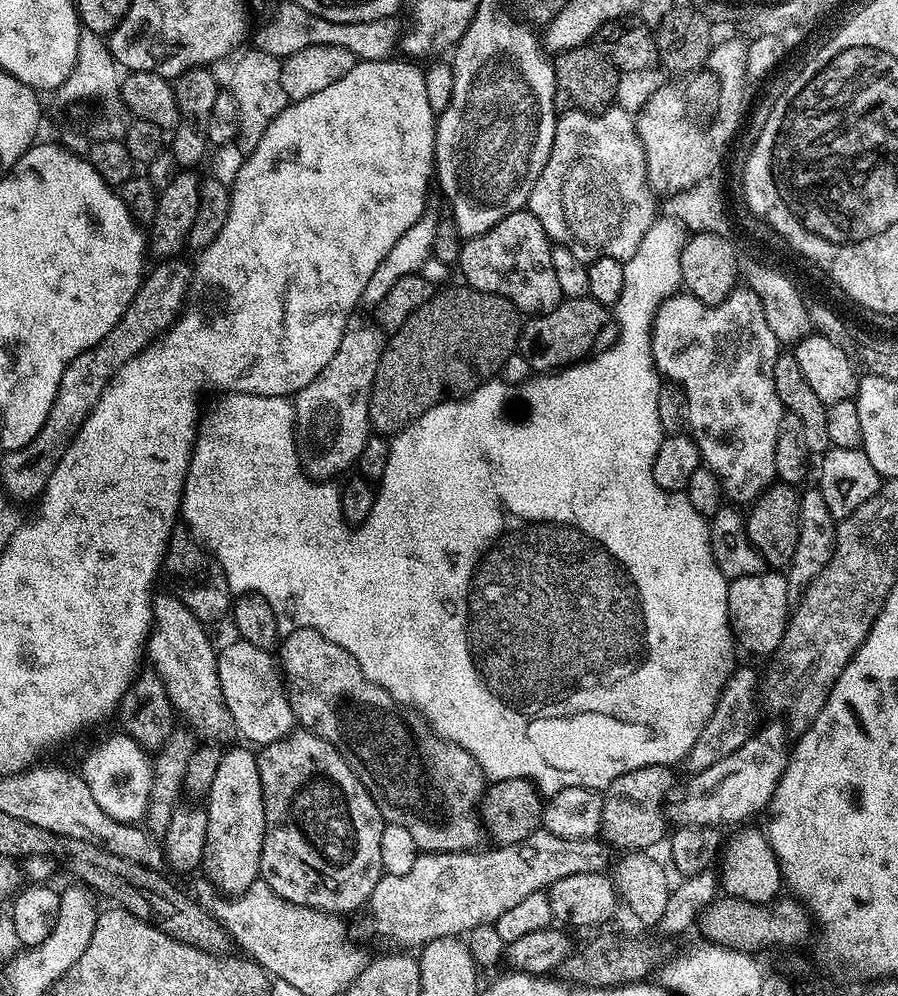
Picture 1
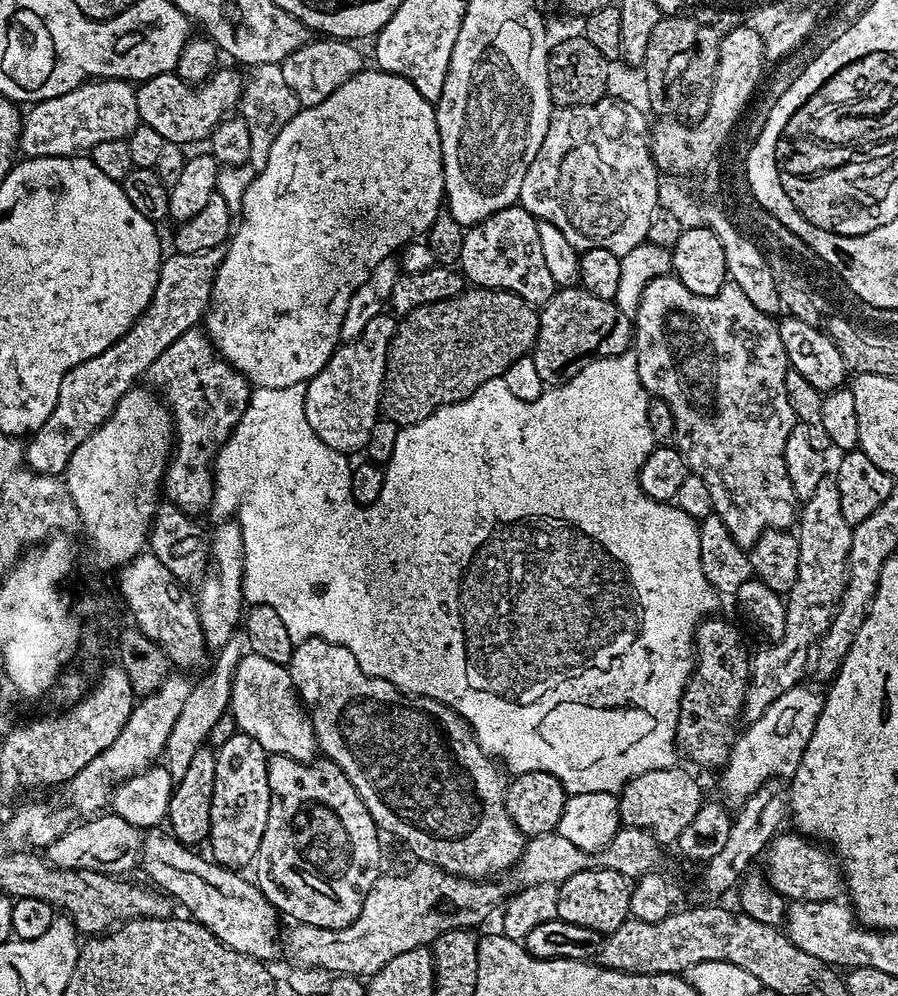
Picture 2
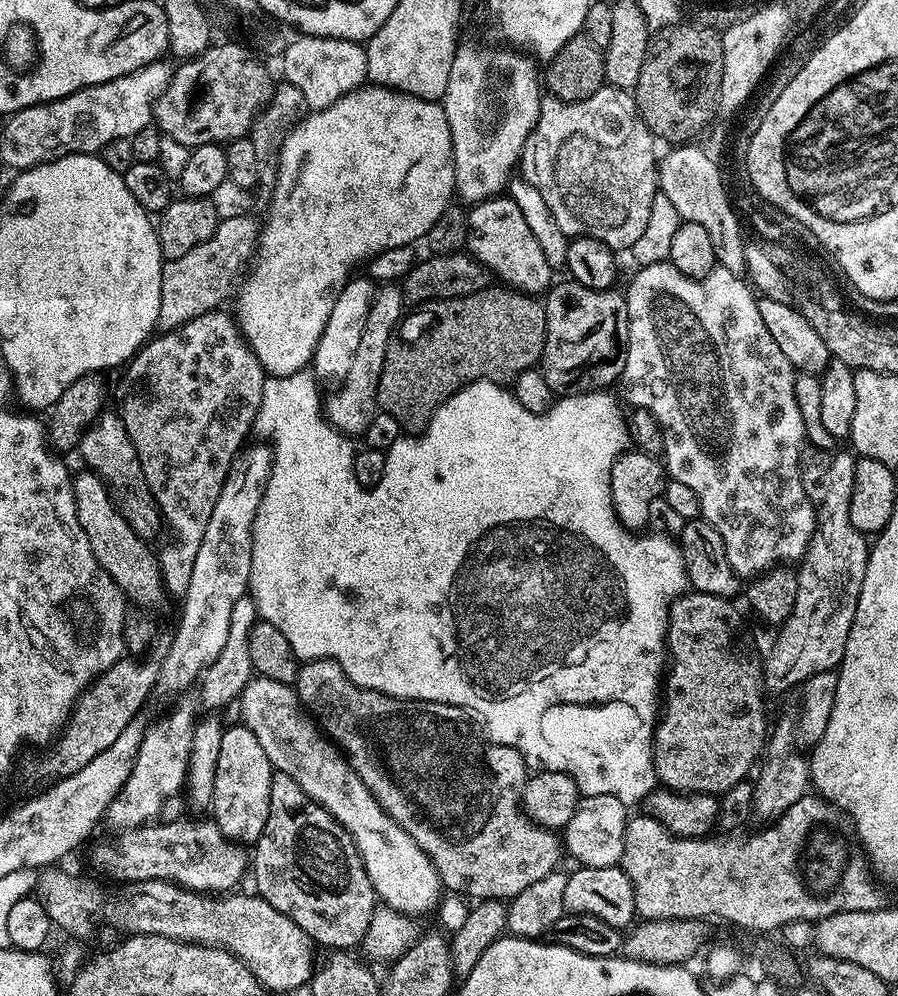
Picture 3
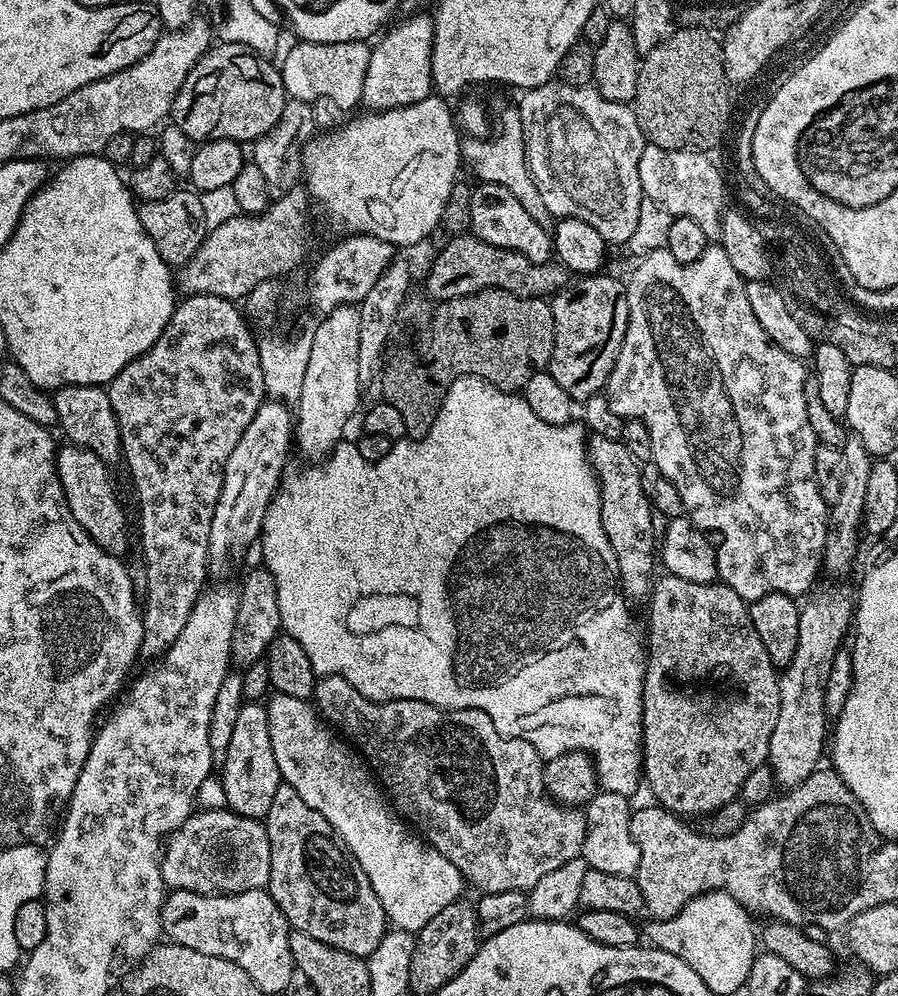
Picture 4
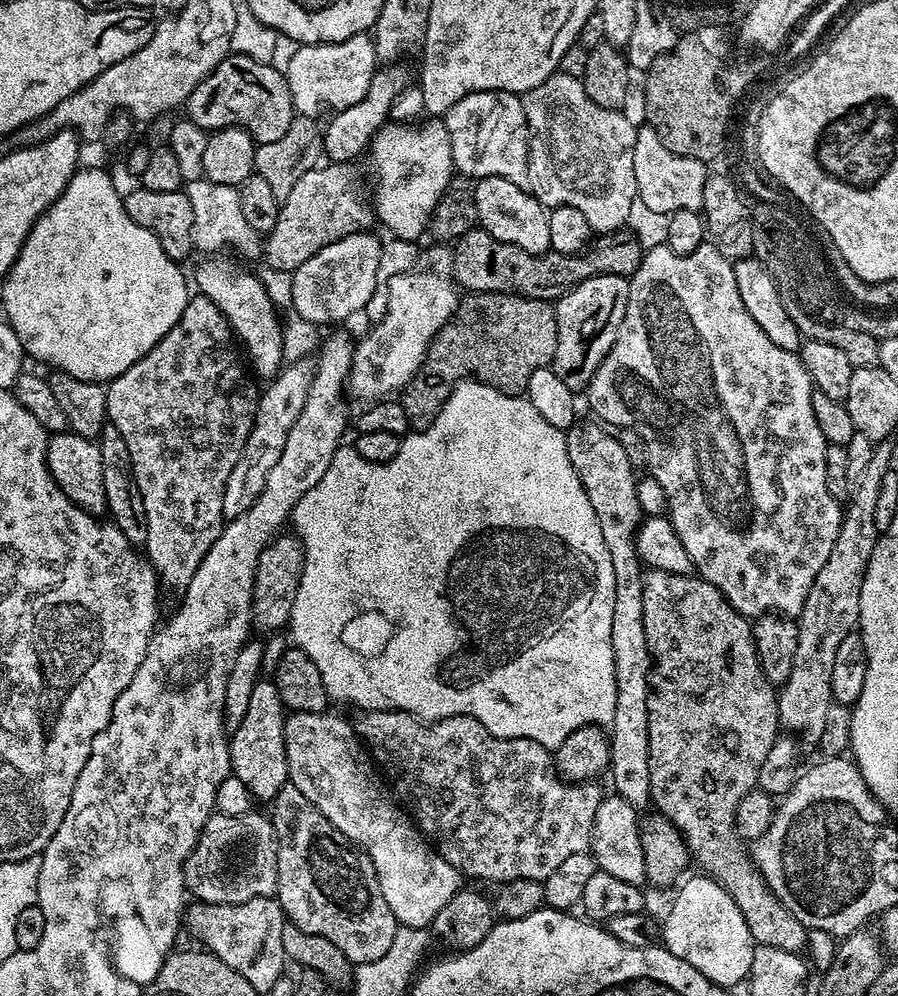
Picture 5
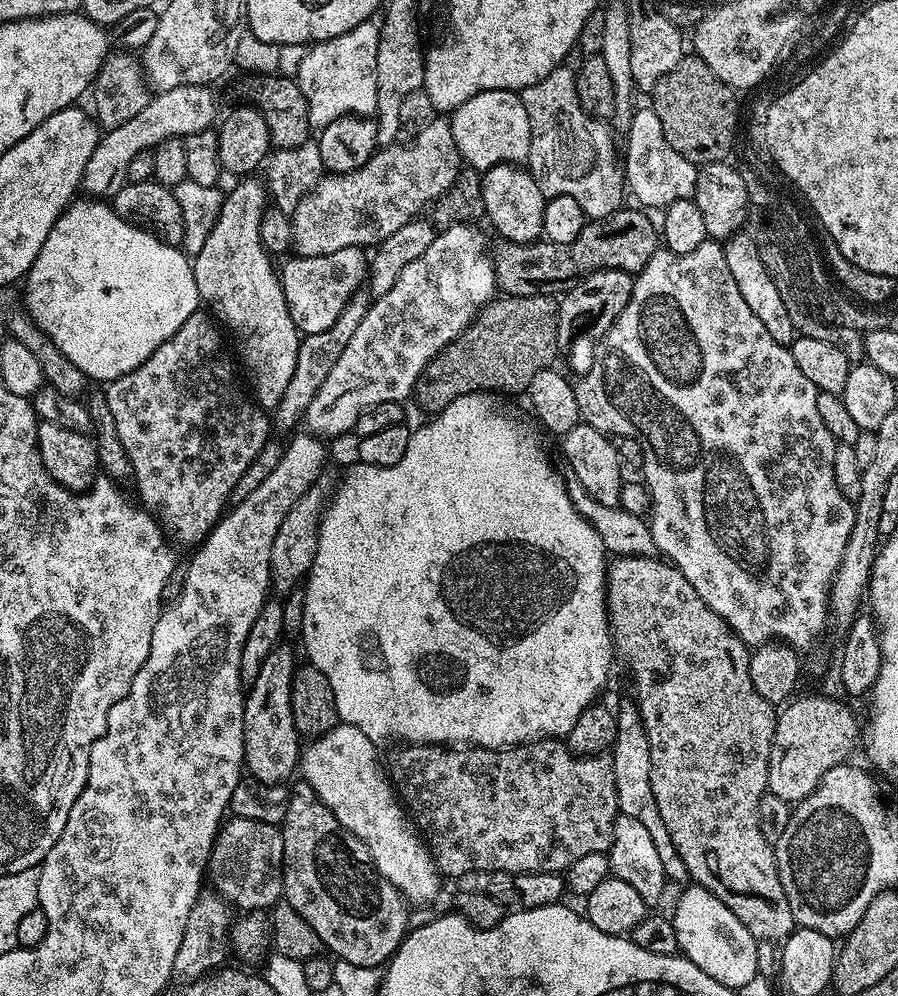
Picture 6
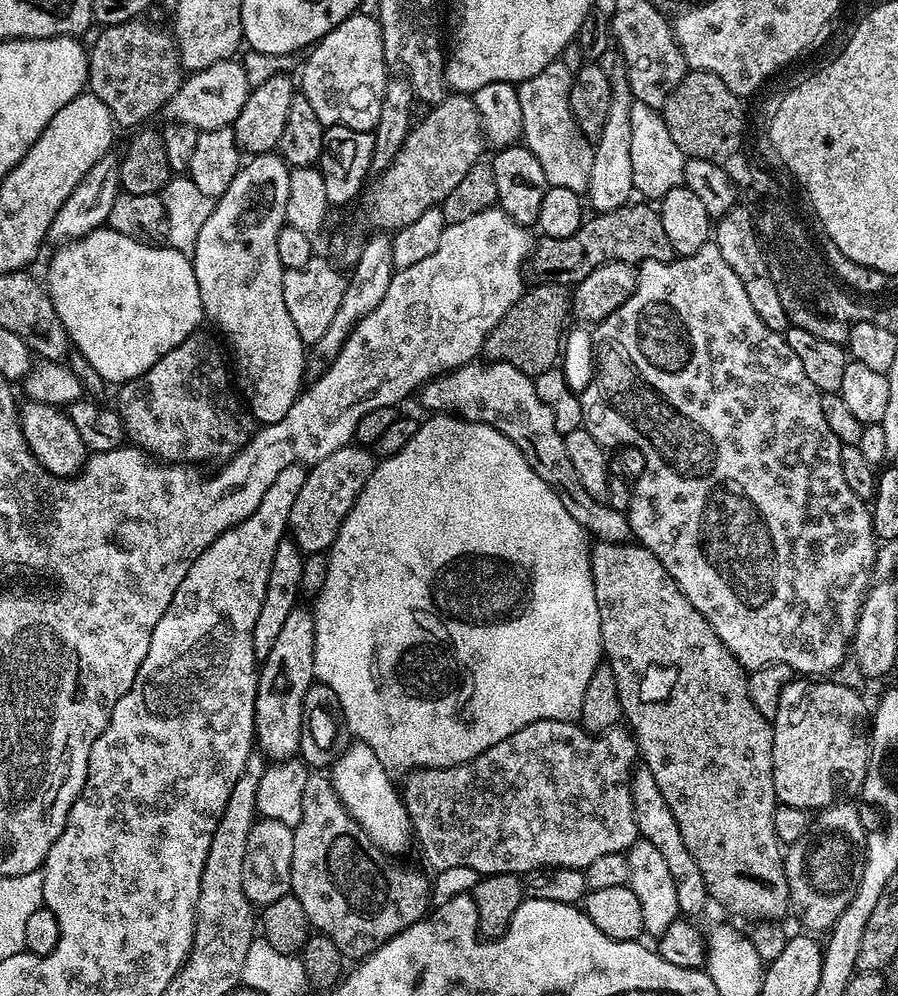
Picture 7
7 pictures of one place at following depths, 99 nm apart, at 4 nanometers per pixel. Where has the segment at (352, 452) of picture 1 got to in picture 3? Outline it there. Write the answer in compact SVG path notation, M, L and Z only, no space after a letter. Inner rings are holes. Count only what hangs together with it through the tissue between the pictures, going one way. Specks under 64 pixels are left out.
M388 282L377 287L376 297L372 299L370 306L370 315L366 317L366 330L362 330L362 338L354 354L354 363L350 365L346 378L339 381L337 388L340 389L329 398L328 404L326 403L328 423L349 438L356 438L364 433L370 426L370 418L374 418L377 414L378 378L382 378L382 362L386 362L386 346L405 312L404 290L399 283Z

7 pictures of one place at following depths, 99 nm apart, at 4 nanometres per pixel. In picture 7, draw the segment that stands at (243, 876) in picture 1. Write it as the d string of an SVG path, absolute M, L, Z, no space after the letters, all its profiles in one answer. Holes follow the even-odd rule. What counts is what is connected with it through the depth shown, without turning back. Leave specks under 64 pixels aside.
M297 606L290 610L286 622L278 633L274 650L266 654L258 668L256 678L256 713L254 744L269 761L277 762L295 757L300 750L302 734L302 702L306 690L316 680L314 670L314 622L316 617L311 607Z

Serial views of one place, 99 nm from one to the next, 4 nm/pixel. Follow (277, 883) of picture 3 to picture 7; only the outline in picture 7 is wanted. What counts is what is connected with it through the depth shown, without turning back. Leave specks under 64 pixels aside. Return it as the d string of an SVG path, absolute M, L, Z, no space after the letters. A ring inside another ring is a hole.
M310 774L306 778L306 786L302 793L302 816L301 821L292 828L294 834L294 862L292 863L292 890L291 895L298 898L298 902L302 902L302 910L306 910L306 918L309 925L319 935L328 936L330 942L334 942L334 946L338 946L338 950L342 950L345 958L352 962L359 962L368 956L374 950L378 950L390 938L394 938L402 930L406 930L410 926L414 926L425 916L429 915L428 908L428 880L416 868L407 868L406 865L397 862L388 853L383 852L372 839L368 837L368 832L362 828L358 821L346 810L346 806L338 798L338 794L334 790L331 779L324 774Z

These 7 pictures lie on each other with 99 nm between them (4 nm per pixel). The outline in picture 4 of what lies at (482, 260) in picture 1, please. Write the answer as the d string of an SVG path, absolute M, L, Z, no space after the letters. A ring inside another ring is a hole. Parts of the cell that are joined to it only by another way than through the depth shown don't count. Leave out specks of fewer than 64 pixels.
M477 183L472 188L470 198L470 222L471 235L477 236L482 242L490 242L490 246L514 250L530 258L530 262L539 264L547 264L553 259L554 249L549 229L538 226L538 222L534 222L530 214L526 214L522 202L518 202L518 198L514 198L514 194L506 190L506 186Z

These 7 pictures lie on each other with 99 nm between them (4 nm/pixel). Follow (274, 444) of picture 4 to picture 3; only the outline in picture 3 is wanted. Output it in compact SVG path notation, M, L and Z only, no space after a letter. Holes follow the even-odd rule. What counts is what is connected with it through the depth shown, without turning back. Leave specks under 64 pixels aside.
M267 443L251 444L233 460L232 469L222 486L222 494L214 505L214 514L210 514L210 526L206 526L206 538L202 538L202 546L198 546L190 586L182 598L184 610L176 638L169 646L168 654L160 660L160 673L155 686L157 693L180 692L197 683L226 643L234 602L249 591L252 527L272 473L271 447Z

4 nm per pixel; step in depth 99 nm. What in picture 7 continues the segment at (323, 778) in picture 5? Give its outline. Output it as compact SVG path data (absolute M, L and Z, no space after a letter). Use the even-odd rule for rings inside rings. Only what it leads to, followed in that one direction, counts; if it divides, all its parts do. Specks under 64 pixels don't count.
M359 742L349 743L348 749L332 765L330 779L346 810L383 852L393 858L400 858L408 847L413 847L412 819L403 802L401 789L392 785L393 777L382 766L382 762L378 762L378 756L374 750L370 750L370 746Z

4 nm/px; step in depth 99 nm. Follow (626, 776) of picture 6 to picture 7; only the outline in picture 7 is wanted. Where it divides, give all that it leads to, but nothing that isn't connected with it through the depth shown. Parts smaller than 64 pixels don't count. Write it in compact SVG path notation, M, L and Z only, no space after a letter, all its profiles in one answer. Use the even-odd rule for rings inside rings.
M640 766L632 774L632 801L634 802L634 822L636 831L645 840L649 840L661 853L674 877L674 891L678 894L680 916L696 918L696 915L710 904L706 878L702 878L702 870L698 870L698 862L694 862L690 850L686 850L686 842L682 842L682 830L678 830L678 822L674 822L674 814L670 814L670 806L666 806L666 798L662 798L662 790L658 790L658 782L654 782L654 774Z

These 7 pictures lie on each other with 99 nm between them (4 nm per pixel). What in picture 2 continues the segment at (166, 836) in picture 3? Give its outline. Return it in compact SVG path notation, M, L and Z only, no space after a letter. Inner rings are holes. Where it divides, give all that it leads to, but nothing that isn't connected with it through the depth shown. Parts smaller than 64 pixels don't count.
M96 814L91 817L89 824L81 828L69 827L47 848L42 856L54 868L61 870L76 870L103 872L111 877L123 877L123 872L137 867L140 859L141 829L115 814Z

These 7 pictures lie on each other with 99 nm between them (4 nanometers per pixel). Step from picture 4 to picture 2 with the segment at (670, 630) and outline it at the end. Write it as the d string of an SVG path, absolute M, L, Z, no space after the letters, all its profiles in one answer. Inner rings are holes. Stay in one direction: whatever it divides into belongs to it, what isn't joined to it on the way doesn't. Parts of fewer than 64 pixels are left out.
M705 618L700 621L700 627L696 630L696 638L694 641L694 660L695 664L692 669L692 675L688 677L688 682L684 686L684 697L680 699L680 717L678 718L678 726L676 727L676 743L679 751L684 752L697 764L700 768L716 768L715 770L723 769L724 765L728 763L728 756L732 752L732 745L734 743L734 732L732 734L732 727L736 724L736 719L741 719L744 711L744 691L748 688L748 678L750 675L750 652L749 649L744 649L744 640L740 637L740 632L728 620L712 620L716 618Z

